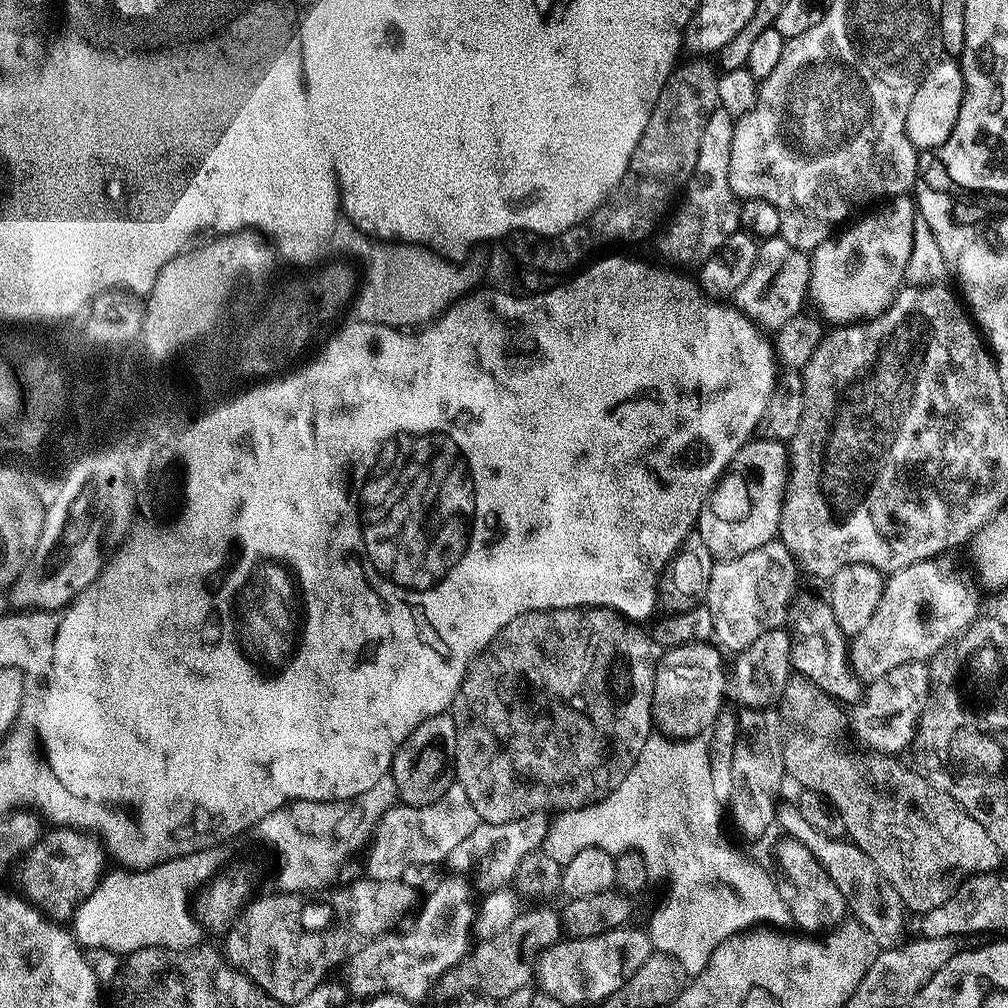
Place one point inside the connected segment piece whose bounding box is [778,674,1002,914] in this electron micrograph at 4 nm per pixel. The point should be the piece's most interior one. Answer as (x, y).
(925, 846)

